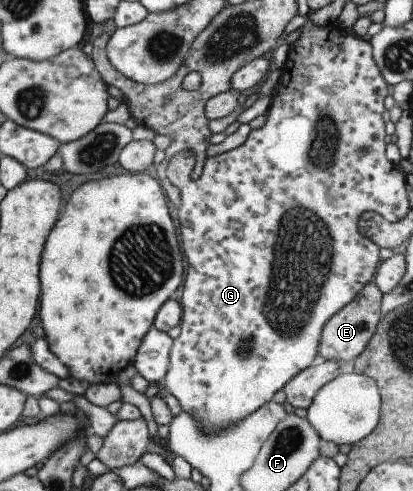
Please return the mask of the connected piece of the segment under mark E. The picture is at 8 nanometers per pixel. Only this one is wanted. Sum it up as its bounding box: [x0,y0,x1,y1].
[317,282,381,361]

